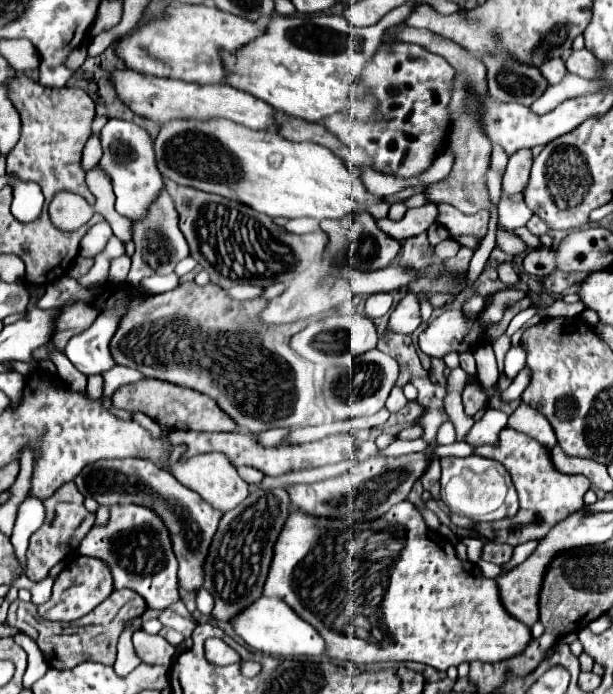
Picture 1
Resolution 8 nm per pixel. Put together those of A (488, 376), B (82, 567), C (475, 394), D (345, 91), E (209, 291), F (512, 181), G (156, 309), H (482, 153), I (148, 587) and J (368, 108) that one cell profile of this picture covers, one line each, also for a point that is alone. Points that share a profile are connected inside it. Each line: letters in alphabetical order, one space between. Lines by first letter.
A
B
C
D J
E G
F
H
I

